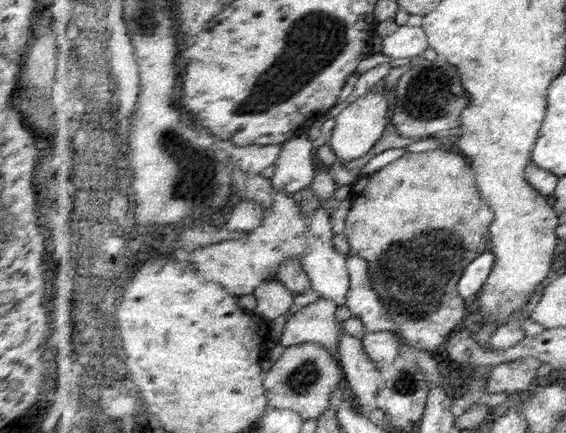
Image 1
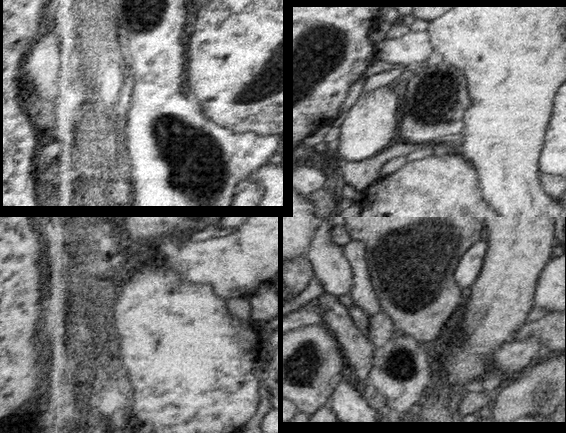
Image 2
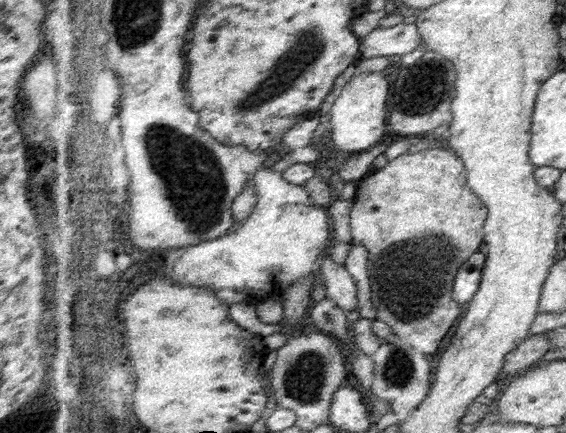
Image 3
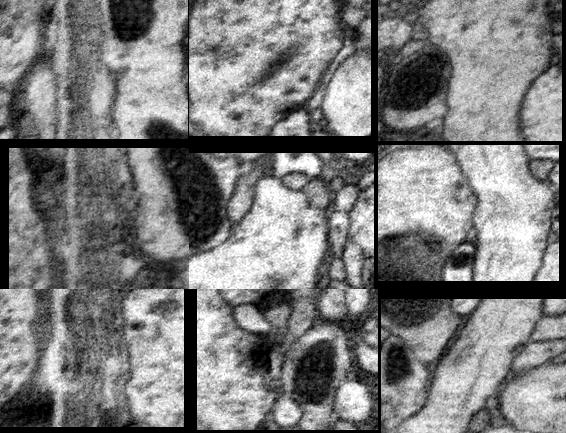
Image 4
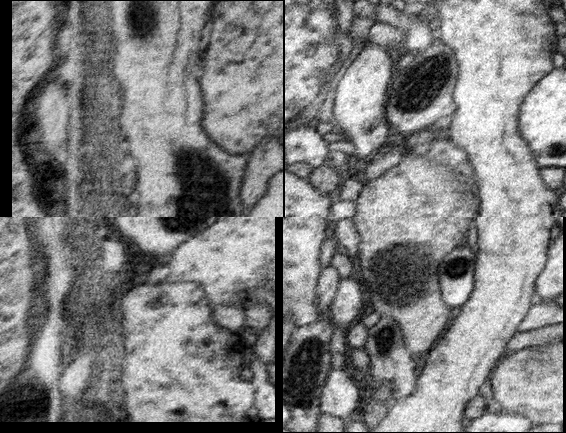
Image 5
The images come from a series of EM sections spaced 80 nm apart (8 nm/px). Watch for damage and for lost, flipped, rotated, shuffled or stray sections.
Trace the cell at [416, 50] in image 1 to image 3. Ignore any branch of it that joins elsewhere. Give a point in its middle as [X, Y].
[402, 40]

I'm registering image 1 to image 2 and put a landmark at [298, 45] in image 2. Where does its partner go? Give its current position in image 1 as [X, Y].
[289, 38]

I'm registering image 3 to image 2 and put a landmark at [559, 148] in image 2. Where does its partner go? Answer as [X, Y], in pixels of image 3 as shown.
[550, 141]

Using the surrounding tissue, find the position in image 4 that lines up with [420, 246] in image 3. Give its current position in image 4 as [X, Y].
[413, 238]

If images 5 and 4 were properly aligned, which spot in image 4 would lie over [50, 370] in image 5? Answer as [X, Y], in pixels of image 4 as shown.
[54, 375]

